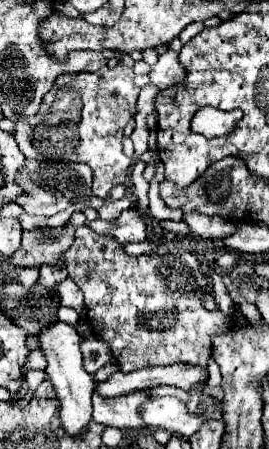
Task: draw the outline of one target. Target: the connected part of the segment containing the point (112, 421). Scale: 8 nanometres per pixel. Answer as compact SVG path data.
M95 392L93 406L93 422L115 426L115 428L143 428L143 420L139 418L139 408L143 402L151 400L147 392L131 392L115 398L103 398Z

